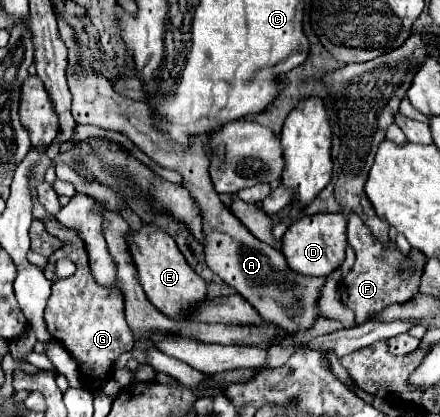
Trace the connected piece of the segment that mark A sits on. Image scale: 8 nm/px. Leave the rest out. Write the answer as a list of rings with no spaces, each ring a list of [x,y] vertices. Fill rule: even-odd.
[[[57,16],[57,24],[59,24],[59,36],[61,40],[65,42],[67,50],[69,50],[69,56],[67,56],[67,82],[69,82],[69,90],[73,94],[73,118],[77,124],[91,124],[91,126],[99,126],[99,128],[105,128],[105,130],[117,130],[117,132],[125,132],[149,158],[153,158],[157,164],[165,166],[165,168],[171,168],[175,172],[179,172],[183,178],[185,178],[185,186],[187,190],[191,190],[191,196],[199,202],[201,210],[203,210],[203,228],[205,228],[205,260],[207,260],[207,266],[221,278],[225,280],[229,286],[233,286],[247,302],[251,302],[251,306],[255,306],[255,310],[259,310],[261,318],[265,322],[271,322],[271,324],[279,324],[283,330],[289,330],[291,334],[297,334],[297,332],[305,332],[305,330],[311,330],[315,320],[319,318],[319,310],[317,310],[317,300],[319,300],[319,294],[321,294],[321,288],[325,284],[327,278],[315,278],[315,276],[303,276],[303,274],[297,274],[289,268],[285,256],[281,250],[277,248],[271,248],[267,246],[265,242],[259,242],[241,222],[239,218],[235,218],[235,214],[221,202],[219,194],[215,192],[213,184],[211,184],[211,178],[209,178],[209,158],[205,154],[205,144],[199,140],[195,142],[193,146],[189,146],[187,150],[181,150],[177,148],[175,144],[169,144],[165,134],[153,130],[153,124],[155,124],[155,118],[151,118],[151,106],[147,102],[137,102],[137,100],[131,100],[131,98],[125,98],[125,96],[119,96],[113,88],[111,88],[111,82],[105,80],[103,74],[95,72],[95,70],[87,70],[83,72],[81,70],[81,64],[79,64],[79,44],[75,40],[75,30],[61,18]]]

